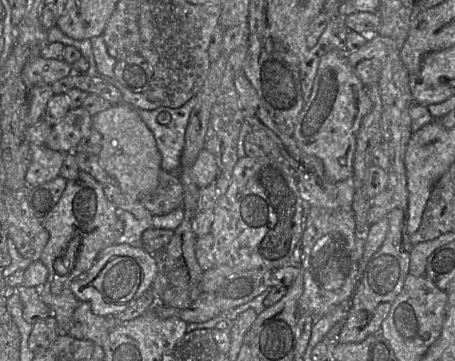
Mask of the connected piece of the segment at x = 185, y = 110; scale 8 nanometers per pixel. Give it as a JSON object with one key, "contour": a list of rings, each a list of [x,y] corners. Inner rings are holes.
{"contour":[[[196,95],[177,109],[162,106],[153,111],[137,109],[141,119],[154,134],[158,151],[161,154],[161,169],[176,173],[177,176],[181,166],[186,129],[191,112],[197,103],[198,97]],[[162,113],[171,115],[171,121],[168,125],[161,125],[158,122],[158,116]]]}

